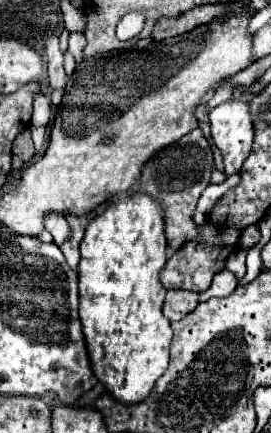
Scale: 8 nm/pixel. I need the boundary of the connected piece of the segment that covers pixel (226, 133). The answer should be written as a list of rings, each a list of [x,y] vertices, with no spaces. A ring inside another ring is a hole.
[[[228,100],[210,110],[212,140],[224,154],[224,174],[238,172],[252,152],[254,124],[248,100]]]

